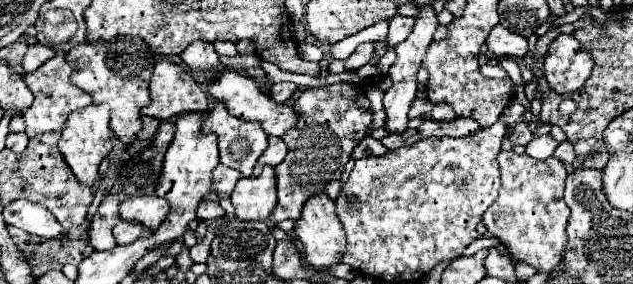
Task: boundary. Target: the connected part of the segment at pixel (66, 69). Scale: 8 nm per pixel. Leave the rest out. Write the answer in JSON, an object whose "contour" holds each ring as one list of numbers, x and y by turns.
{"contour":[[61,50,57,52,55,58,47,60,45,66,41,66,35,72,31,72,31,74,25,76,25,83,32,91,33,96,35,96,33,106,23,112,23,120,25,120,25,126,27,126,25,134,29,138,33,138,37,134,61,130,65,126,65,120,67,120,69,112,81,110,81,108,85,108,85,106,91,104,89,94,85,94,85,92,81,92,81,88,73,86,71,80,69,80,69,76,71,76,71,66,67,64,65,52,61,52]]}

